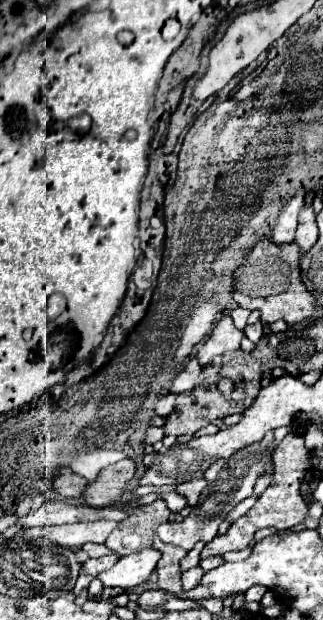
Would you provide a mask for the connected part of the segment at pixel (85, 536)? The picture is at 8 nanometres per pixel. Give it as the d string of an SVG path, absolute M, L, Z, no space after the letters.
M96 520L96 522L78 522L78 524L64 524L64 526L44 526L40 528L40 538L46 538L62 548L78 550L88 542L104 544L112 530L120 524L110 520Z

